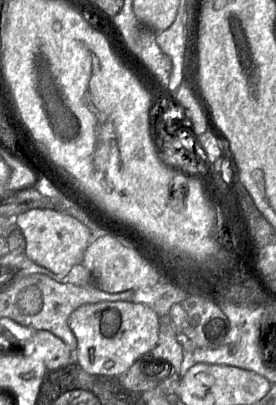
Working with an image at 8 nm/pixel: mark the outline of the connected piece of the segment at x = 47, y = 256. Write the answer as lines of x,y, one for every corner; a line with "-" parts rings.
30,209
17,215
16,225
26,241
26,256
59,276
66,276
74,265
82,263
84,252
91,243
90,229
61,209

